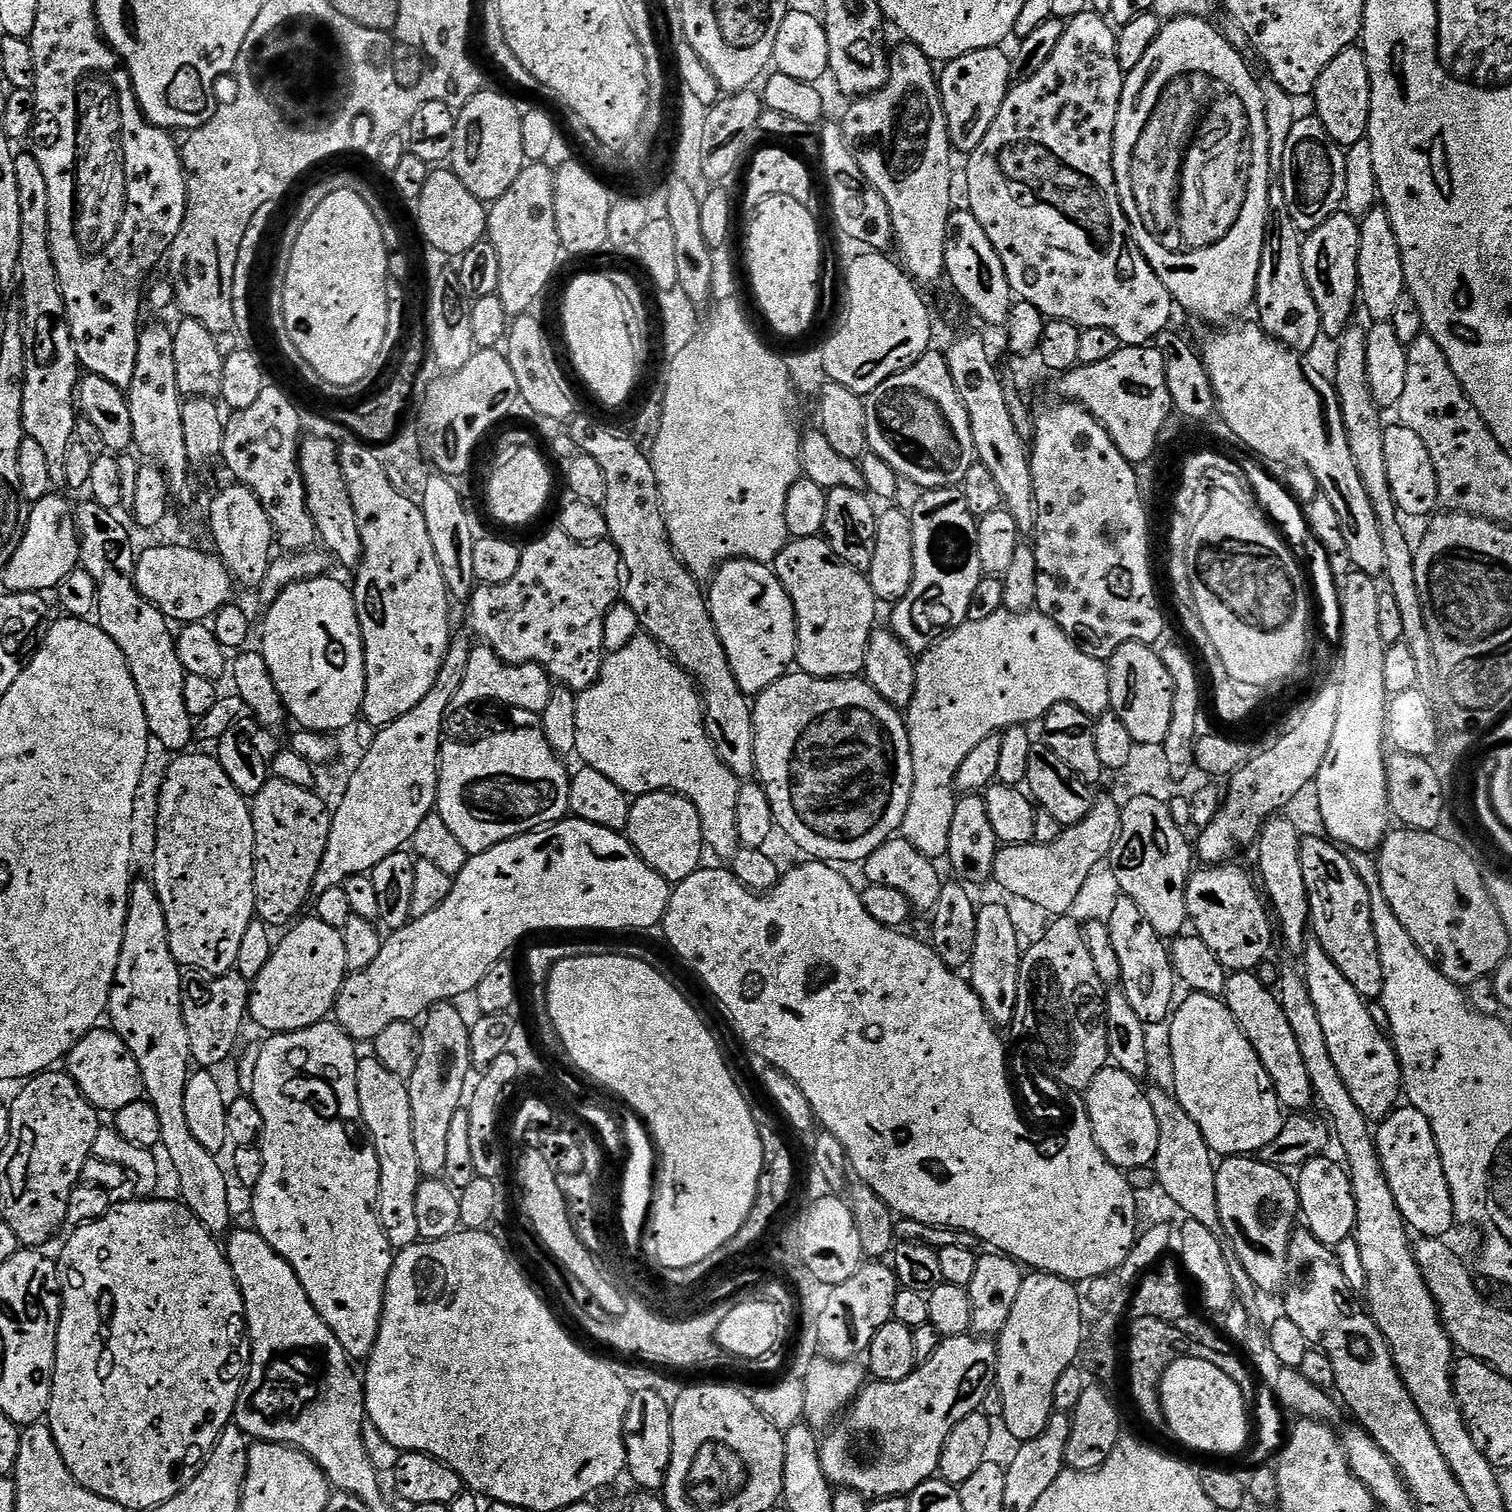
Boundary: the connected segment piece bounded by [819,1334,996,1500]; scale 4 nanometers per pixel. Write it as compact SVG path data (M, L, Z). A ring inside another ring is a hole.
M975 1334L941 1339L938 1350L923 1361L902 1382L865 1383L856 1399L827 1429L828 1437L819 1441L820 1460L825 1478L833 1486L857 1492L859 1496L881 1500L887 1496L908 1496L918 1486L933 1479L940 1466L946 1438L962 1418L983 1409L986 1392L996 1383L996 1345Z

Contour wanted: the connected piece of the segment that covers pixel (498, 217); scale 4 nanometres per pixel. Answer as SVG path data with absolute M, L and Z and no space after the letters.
M544 162L525 163L518 178L514 178L514 186L510 186L502 198L491 201L488 208L486 239L492 243L494 250L498 250L498 262L502 265L496 295L512 318L525 315L531 309L528 307L547 290L562 257L554 214L556 177L548 166Z

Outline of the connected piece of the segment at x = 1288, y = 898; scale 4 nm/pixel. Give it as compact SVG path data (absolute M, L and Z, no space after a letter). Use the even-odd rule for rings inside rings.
M1277 814L1266 821L1260 832L1260 839L1254 845L1254 851L1256 851L1256 864L1260 867L1260 876L1264 879L1262 892L1274 913L1279 939L1281 936L1290 951L1300 954L1303 953L1306 937L1310 932L1310 906L1306 878L1302 878L1300 861L1302 832L1296 829L1294 821L1287 820L1286 817L1287 815Z

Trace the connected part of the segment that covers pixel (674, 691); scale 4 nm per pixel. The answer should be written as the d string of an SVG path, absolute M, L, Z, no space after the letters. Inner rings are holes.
M647 634L635 636L630 642L626 642L626 646L622 646L622 650L607 653L604 657L604 665L598 674L598 678L594 682L594 686L590 686L586 691L579 693L576 697L578 702L578 742L576 743L575 755L581 756L583 763L589 768L598 770L598 774L606 774L606 778L610 778L610 782L614 782L614 786L618 786L629 797L635 798L645 796L651 792L676 792L679 796L685 796L692 805L698 810L698 818L702 822L702 834L704 835L705 845L716 856L721 856L721 861L731 861L736 855L736 851L742 847L738 838L738 790L742 783L741 777L736 776L730 770L730 766L726 766L726 762L718 756L718 750L712 745L712 739L708 737L708 732L704 728L704 701L700 694L700 689L695 680L661 648L657 640L653 640Z

